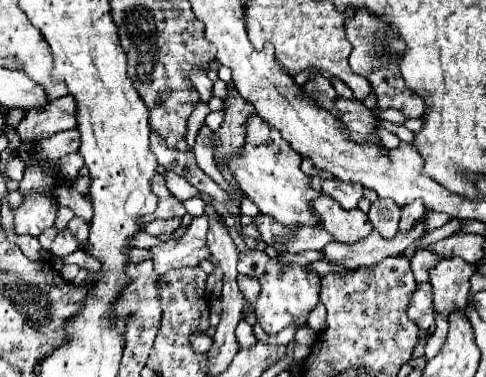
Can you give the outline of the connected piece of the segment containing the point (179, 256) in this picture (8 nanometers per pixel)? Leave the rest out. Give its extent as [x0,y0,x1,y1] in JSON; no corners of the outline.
[151,216,211,276]

